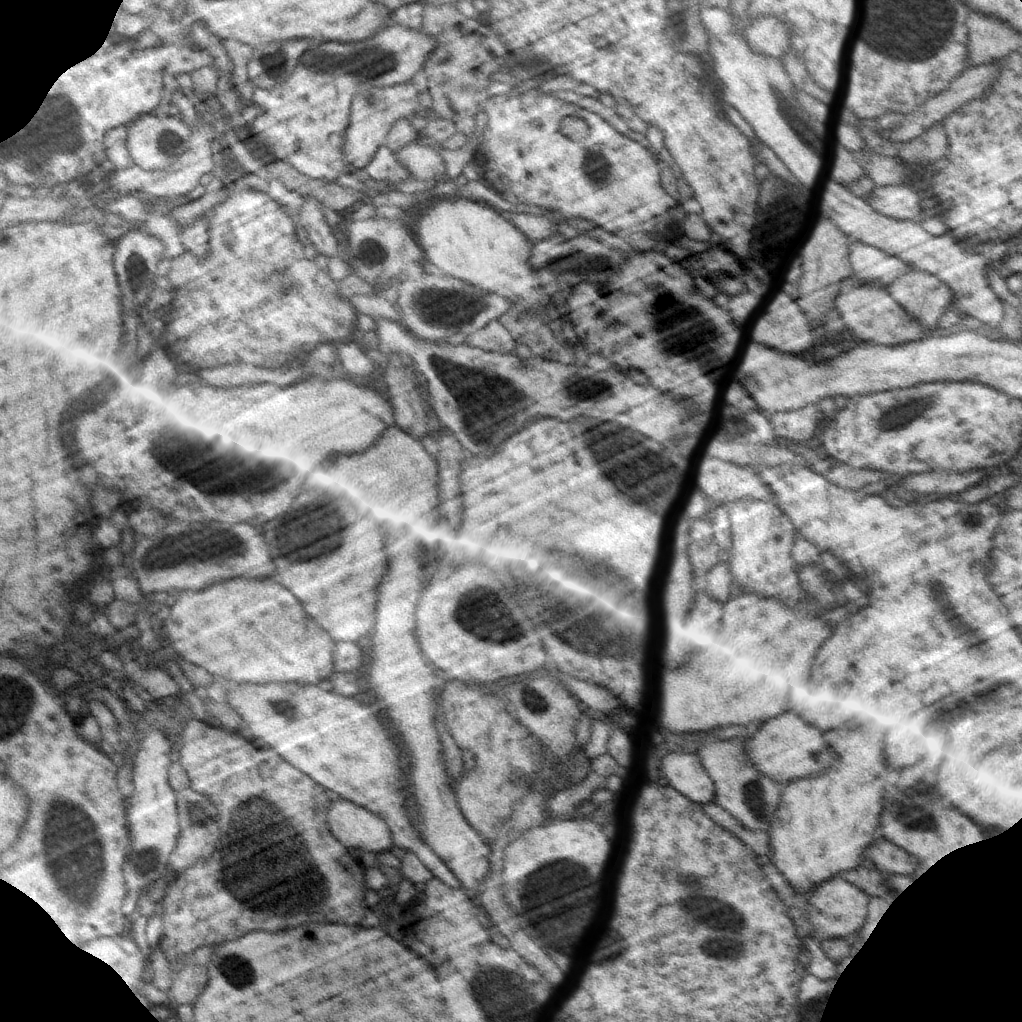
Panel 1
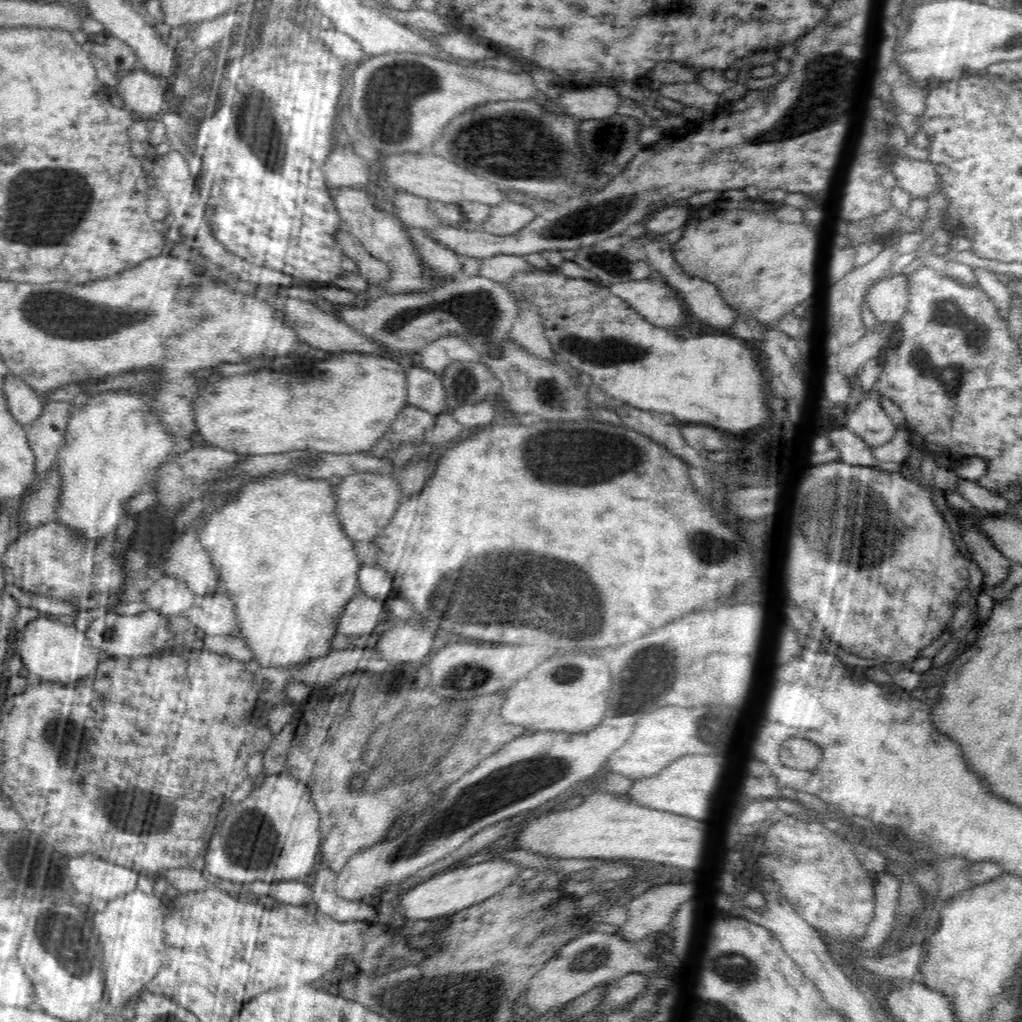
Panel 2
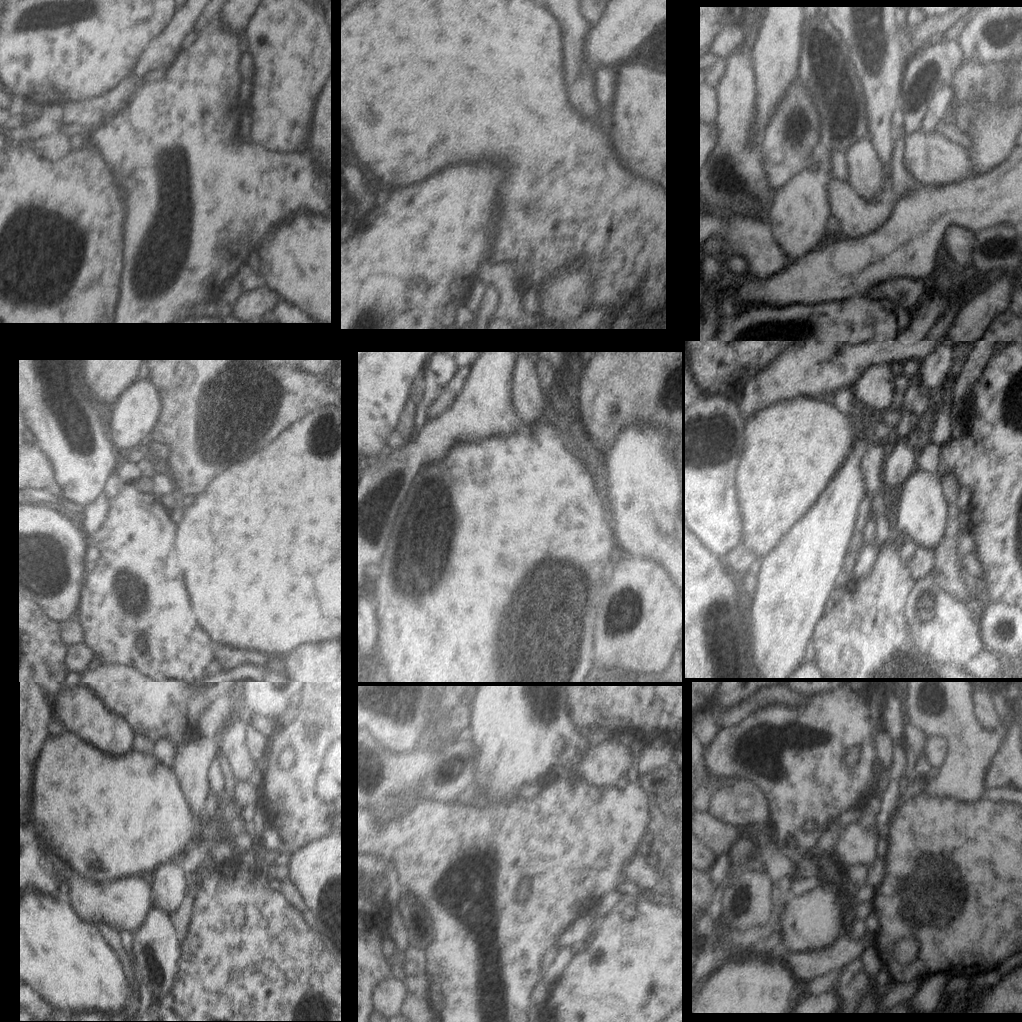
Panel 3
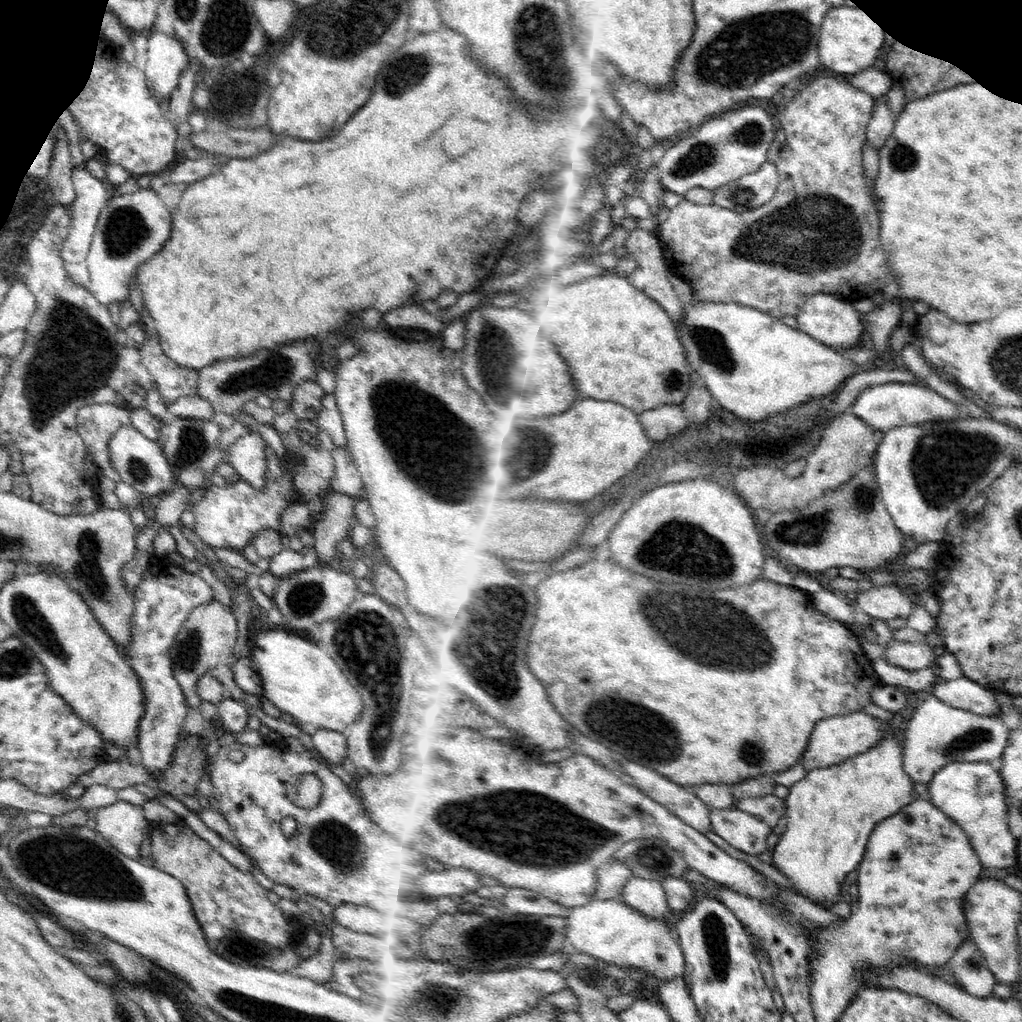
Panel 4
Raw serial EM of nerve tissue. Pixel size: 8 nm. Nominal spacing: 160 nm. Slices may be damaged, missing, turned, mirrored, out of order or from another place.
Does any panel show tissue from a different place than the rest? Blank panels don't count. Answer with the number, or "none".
none

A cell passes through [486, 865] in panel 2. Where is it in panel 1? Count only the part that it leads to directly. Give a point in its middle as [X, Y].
[357, 828]

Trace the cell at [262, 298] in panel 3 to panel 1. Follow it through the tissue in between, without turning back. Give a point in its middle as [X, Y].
[902, 745]

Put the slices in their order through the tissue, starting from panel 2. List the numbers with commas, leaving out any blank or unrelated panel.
2, 3, 1, 4

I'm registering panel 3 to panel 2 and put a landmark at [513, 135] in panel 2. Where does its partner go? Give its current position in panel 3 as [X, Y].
[787, 97]

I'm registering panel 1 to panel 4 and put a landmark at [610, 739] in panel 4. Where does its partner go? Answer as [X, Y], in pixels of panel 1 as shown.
[661, 459]

